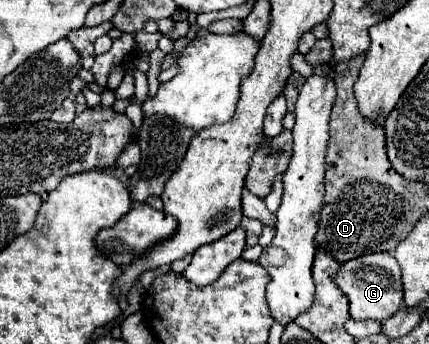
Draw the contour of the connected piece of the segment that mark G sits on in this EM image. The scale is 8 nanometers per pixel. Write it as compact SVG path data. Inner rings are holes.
M370 253L344 263L336 275L336 283L342 285L342 291L350 299L350 317L356 321L384 321L390 319L402 307L400 267L390 253Z

